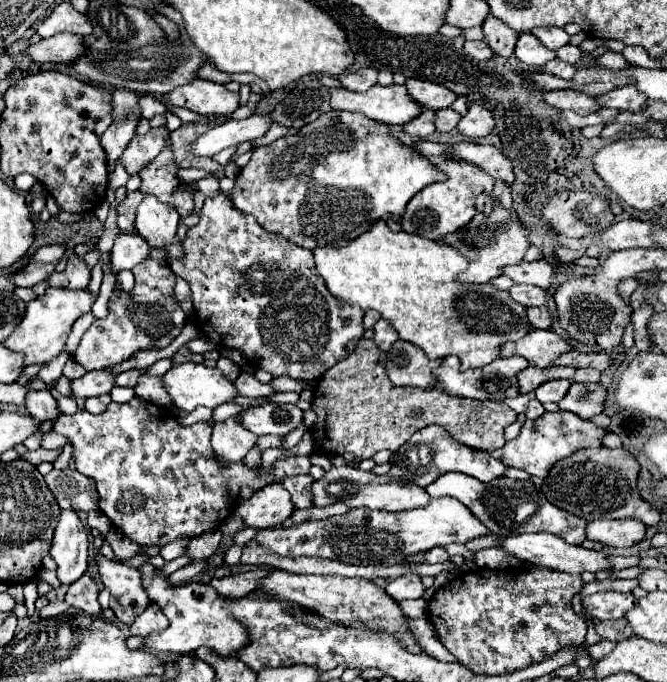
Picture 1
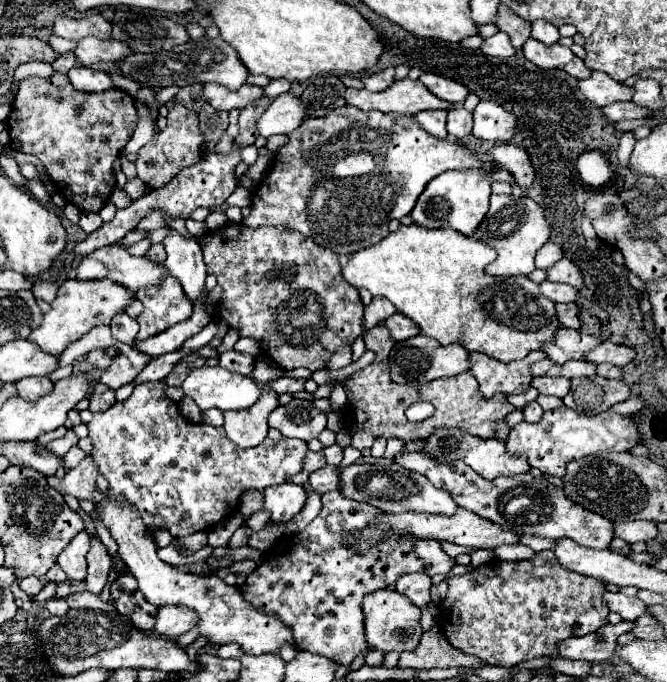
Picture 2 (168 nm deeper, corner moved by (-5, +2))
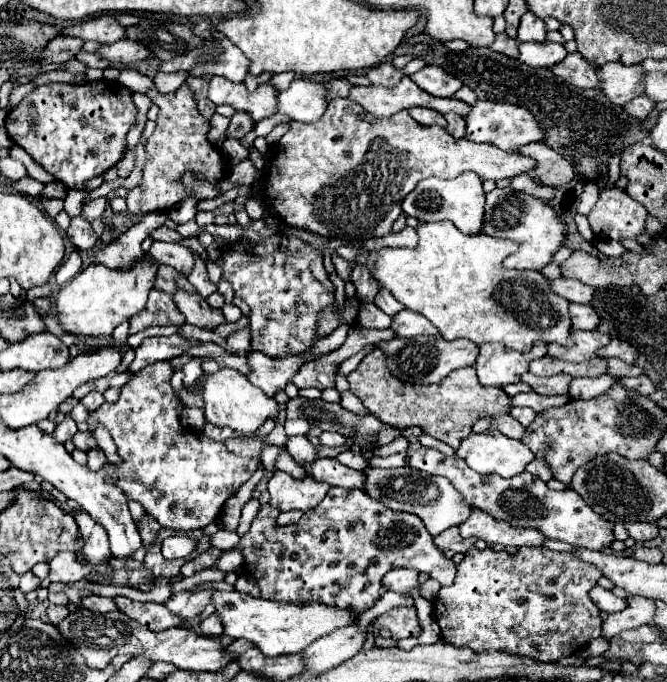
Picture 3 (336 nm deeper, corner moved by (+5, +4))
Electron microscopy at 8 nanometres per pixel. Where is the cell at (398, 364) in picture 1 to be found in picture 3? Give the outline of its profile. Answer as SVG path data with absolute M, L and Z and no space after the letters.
M412 337L412 339L392 339L378 343L382 351L388 353L388 369L394 377L408 383L438 383L446 375L450 375L454 369L470 367L478 359L478 345L470 339L456 339L446 341L444 337Z

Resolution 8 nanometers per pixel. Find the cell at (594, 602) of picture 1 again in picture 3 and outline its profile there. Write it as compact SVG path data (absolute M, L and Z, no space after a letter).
M598 585L594 589L590 589L590 599L604 613L616 613L616 611L622 611L626 607L626 601L624 599L616 597L612 591L606 591L606 589L598 587Z

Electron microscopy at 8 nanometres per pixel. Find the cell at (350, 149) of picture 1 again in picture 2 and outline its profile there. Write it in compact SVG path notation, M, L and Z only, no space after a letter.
M344 105L326 117L306 119L288 135L288 143L280 147L272 159L272 169L254 187L250 215L244 217L242 223L248 227L290 227L338 255L348 255L356 249L364 249L382 241L388 235L388 223L408 215L426 183L436 175L464 169L490 171L492 167L492 163L482 163L472 151L458 143L430 137L408 115L386 115L380 111L362 111L358 107Z

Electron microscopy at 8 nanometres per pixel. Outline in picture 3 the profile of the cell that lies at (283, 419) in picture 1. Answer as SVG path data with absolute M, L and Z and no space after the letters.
M296 397L296 399L290 399L288 401L288 407L286 407L286 423L284 423L284 429L286 429L286 435L292 437L292 435L306 435L310 427L320 427L324 431L334 431L334 433L340 433L344 439L352 439L352 443L362 451L362 453L370 453L382 445L388 445L392 443L404 429L402 427L392 427L388 423L382 423L378 417L374 417L372 413L366 413L366 415L358 415L358 413L352 413L352 411L346 411L340 403L324 403L322 399L302 399L302 397Z

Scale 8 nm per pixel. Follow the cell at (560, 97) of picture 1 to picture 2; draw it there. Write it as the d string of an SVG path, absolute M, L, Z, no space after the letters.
M592 71L592 77L578 81L578 89L582 91L584 101L592 103L594 107L606 107L616 101L632 99L632 87L622 85L600 71Z

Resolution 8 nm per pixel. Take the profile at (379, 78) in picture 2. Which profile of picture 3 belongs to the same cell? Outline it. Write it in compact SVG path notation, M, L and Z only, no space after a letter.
M390 61L372 67L366 75L372 81L372 85L382 85L382 87L394 87L402 81L402 77L406 77L406 73L402 69L396 69Z

